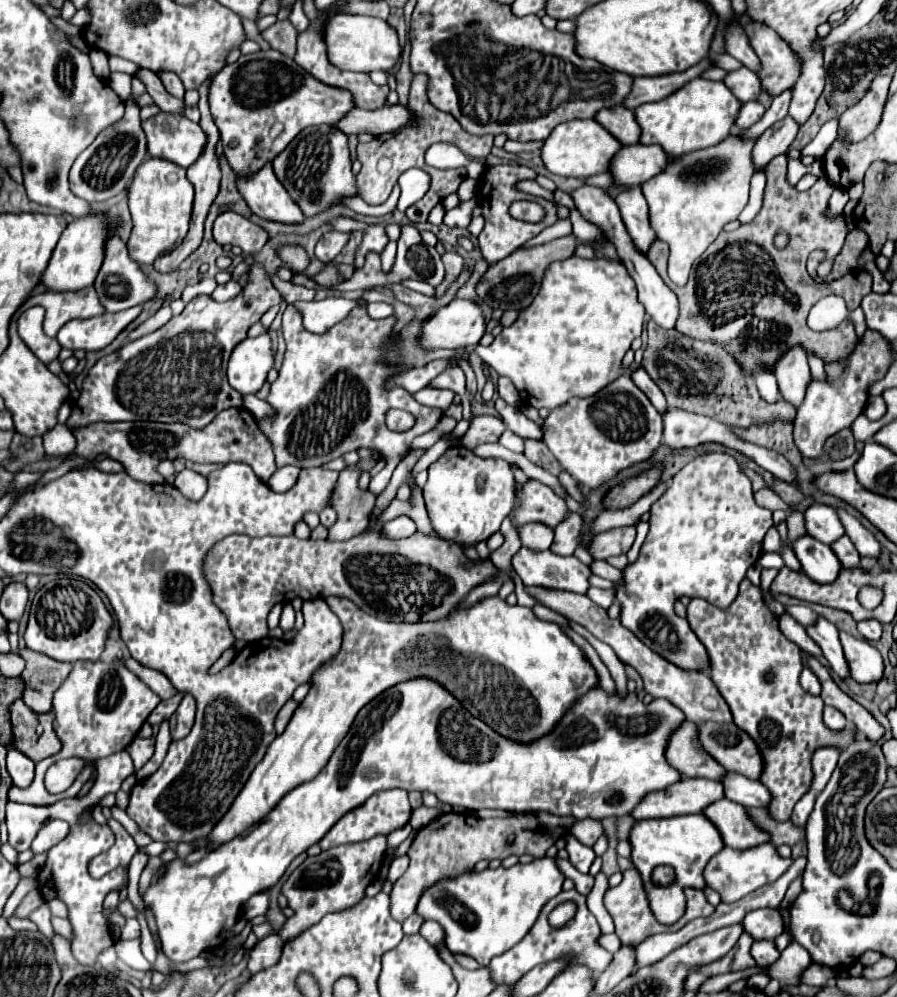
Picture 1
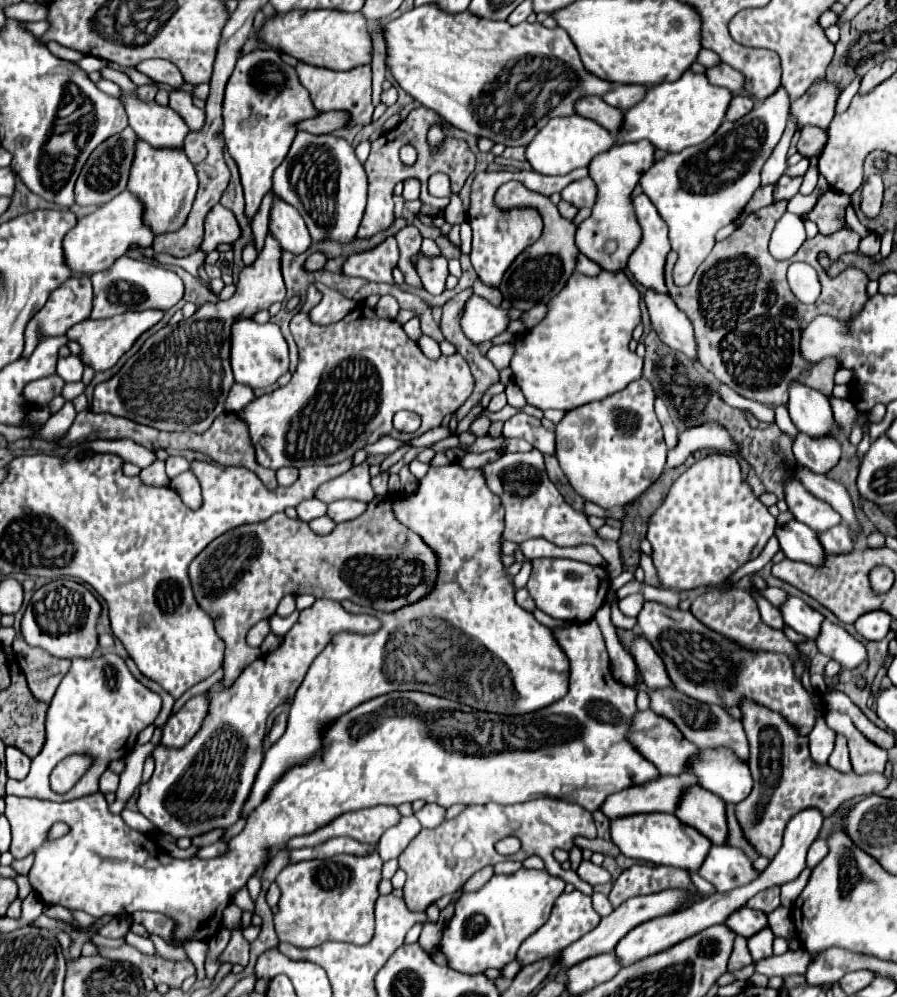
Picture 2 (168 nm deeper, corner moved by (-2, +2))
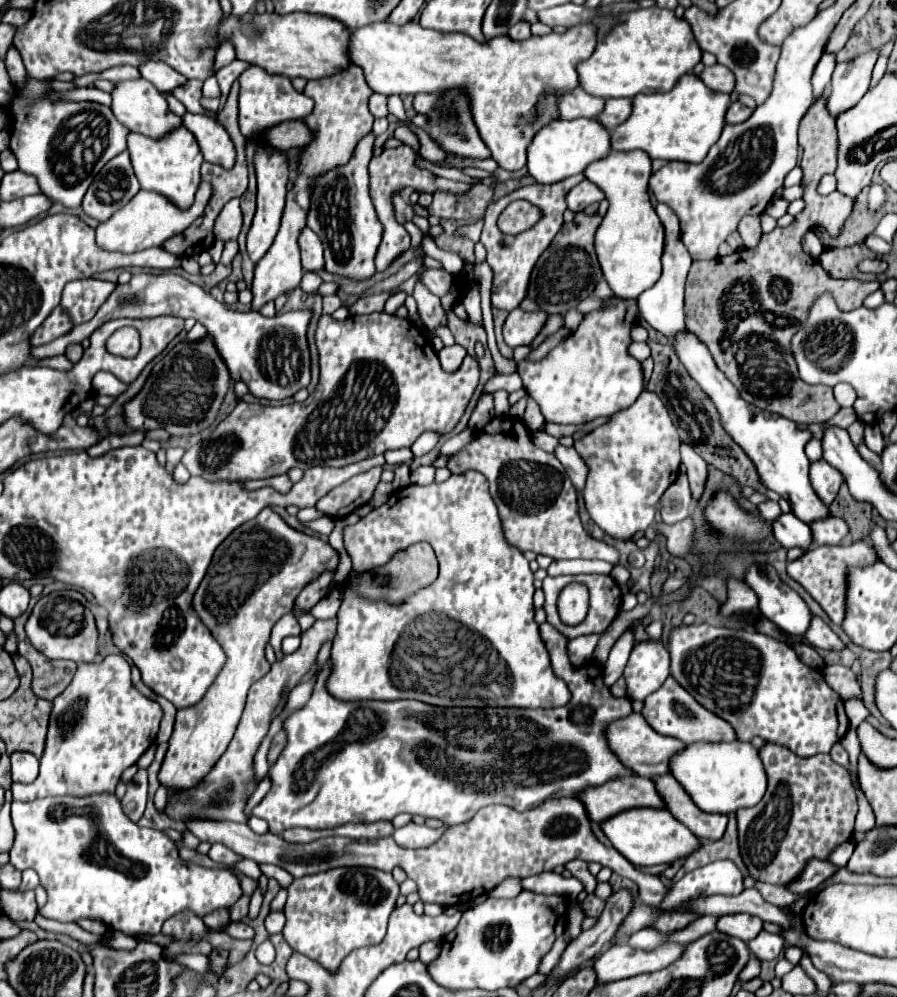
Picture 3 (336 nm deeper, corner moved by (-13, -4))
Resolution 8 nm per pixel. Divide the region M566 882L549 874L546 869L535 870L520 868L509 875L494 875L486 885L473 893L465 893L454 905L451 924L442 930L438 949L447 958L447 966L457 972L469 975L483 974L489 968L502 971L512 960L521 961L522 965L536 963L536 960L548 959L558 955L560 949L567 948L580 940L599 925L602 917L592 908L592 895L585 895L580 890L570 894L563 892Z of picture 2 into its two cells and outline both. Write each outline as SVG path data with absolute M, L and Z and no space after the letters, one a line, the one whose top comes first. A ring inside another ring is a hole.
M521 867L509 875L494 875L476 892L462 894L454 905L451 924L442 930L438 945L447 958L448 968L469 975L483 974L489 968L502 971L505 965L517 959L521 943L547 923L565 884L546 869Z
M576 889L570 894L563 892L555 900L547 923L541 926L537 932L528 936L524 943L521 943L517 953L517 960L521 961L524 966L536 963L536 960L548 959L549 956L558 955L560 949L567 948L588 932L593 931L599 925L600 920L602 920L602 917L592 908L592 895L585 895Z

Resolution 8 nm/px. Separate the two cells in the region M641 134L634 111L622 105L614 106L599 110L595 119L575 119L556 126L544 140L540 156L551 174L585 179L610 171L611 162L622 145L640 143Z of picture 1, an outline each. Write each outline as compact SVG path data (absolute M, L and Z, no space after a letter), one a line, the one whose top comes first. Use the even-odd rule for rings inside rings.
M614 106L611 109L599 110L594 120L601 123L601 126L613 134L622 145L640 143L641 126L637 123L634 111L626 106Z
M575 119L563 122L551 131L540 148L540 156L544 167L551 174L585 179L610 171L611 162L621 147L621 142L603 128L601 123L594 119Z

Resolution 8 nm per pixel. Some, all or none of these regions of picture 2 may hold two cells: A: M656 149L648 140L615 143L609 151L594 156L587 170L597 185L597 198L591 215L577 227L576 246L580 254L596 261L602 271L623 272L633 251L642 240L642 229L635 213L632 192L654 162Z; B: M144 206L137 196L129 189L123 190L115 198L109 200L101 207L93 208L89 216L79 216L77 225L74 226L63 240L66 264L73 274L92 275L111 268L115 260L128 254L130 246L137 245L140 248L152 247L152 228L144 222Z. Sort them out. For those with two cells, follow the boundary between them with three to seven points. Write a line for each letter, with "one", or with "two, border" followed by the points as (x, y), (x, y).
A: one
B: one

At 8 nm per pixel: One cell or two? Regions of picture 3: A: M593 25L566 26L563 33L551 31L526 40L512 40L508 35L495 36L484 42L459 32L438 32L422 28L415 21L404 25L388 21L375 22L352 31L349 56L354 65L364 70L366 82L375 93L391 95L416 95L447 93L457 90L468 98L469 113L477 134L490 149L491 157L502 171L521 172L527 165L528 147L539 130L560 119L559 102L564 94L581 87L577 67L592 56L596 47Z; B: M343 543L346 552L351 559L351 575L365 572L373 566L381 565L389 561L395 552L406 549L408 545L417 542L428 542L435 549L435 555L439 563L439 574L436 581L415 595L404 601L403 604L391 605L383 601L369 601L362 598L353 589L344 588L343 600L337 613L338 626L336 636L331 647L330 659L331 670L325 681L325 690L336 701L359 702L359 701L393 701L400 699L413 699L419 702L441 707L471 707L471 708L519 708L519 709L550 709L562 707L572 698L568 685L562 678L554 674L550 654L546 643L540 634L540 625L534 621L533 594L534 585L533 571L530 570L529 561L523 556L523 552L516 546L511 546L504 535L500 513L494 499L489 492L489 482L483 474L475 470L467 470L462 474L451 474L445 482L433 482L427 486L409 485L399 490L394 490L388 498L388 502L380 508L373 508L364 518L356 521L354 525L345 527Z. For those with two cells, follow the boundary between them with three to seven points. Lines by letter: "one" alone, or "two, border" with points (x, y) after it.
A: one
B: one

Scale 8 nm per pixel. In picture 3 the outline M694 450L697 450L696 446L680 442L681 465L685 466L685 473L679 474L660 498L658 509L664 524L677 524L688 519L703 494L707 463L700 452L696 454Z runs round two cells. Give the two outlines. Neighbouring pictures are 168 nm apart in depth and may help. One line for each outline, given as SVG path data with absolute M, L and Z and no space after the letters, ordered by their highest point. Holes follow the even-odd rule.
M680 442L681 465L685 466L692 497L695 502L698 502L707 479L707 463L701 458L700 452L696 454L694 450L697 450L696 446L688 444L688 442Z
M681 473L662 494L658 509L662 522L671 525L688 519L695 506L687 474Z

